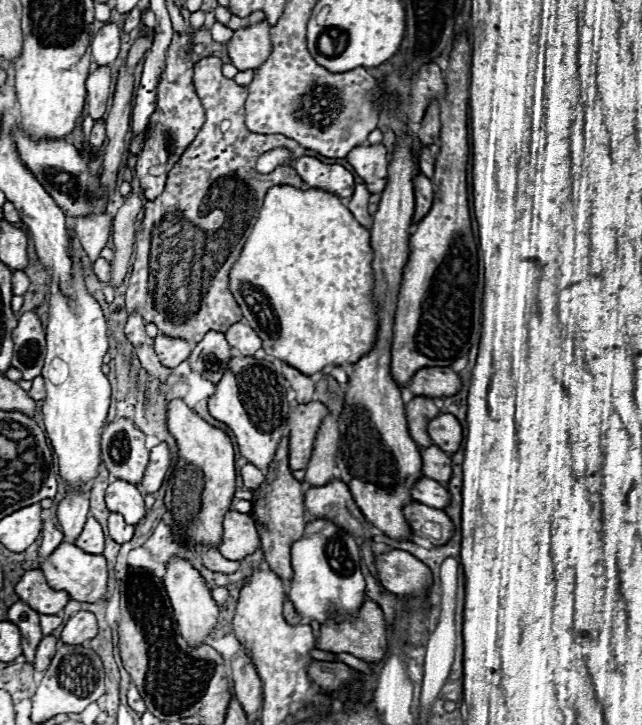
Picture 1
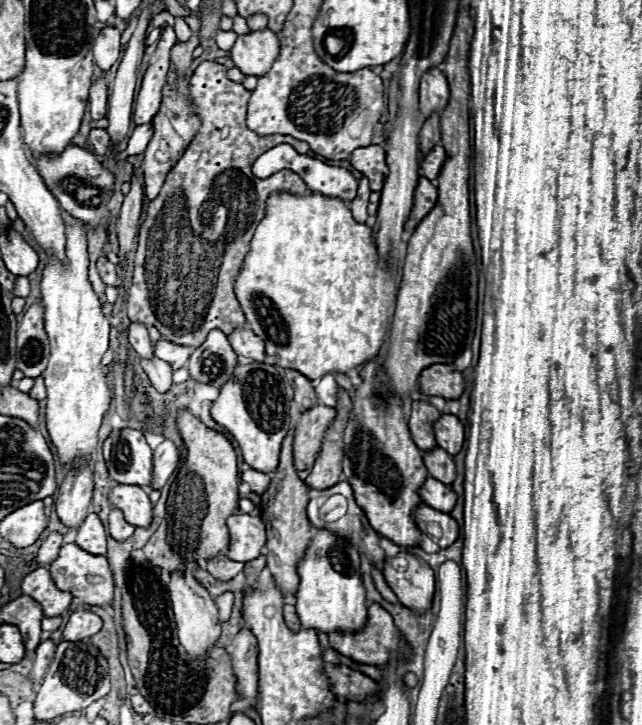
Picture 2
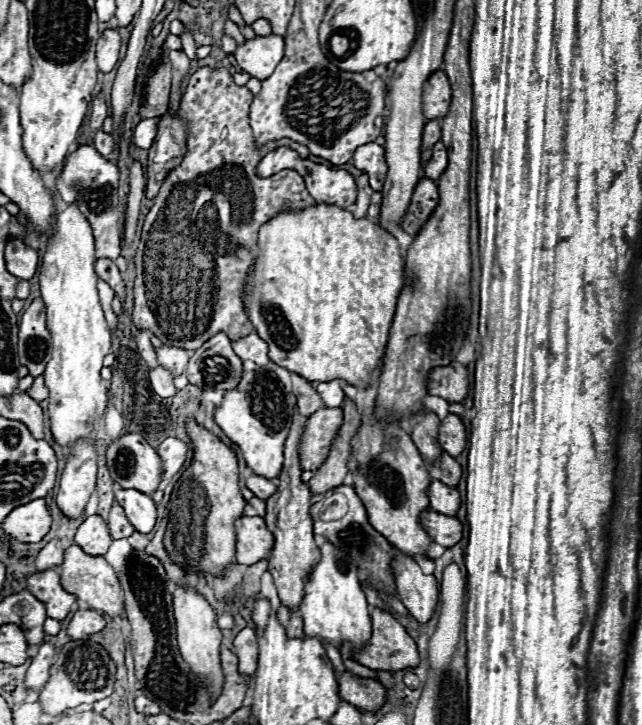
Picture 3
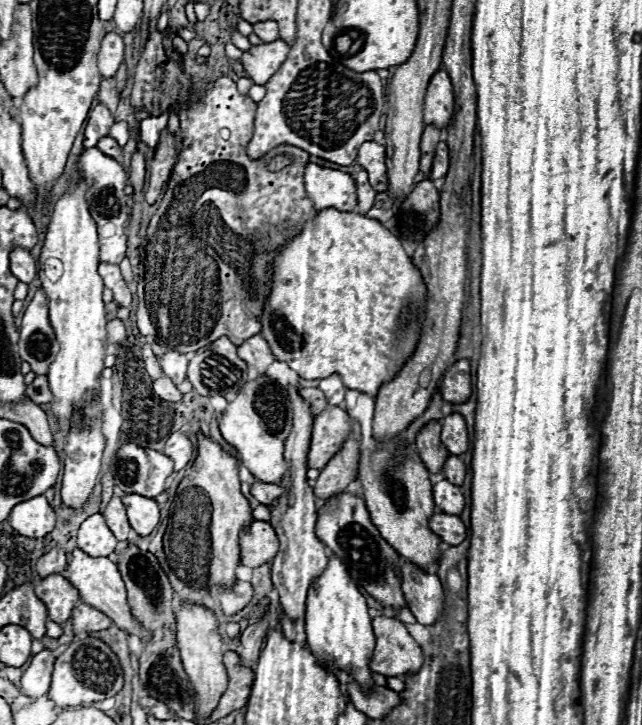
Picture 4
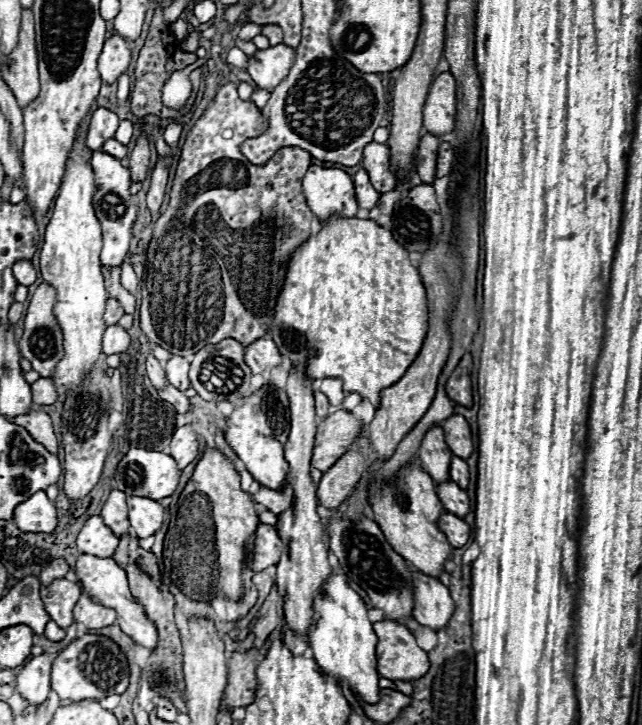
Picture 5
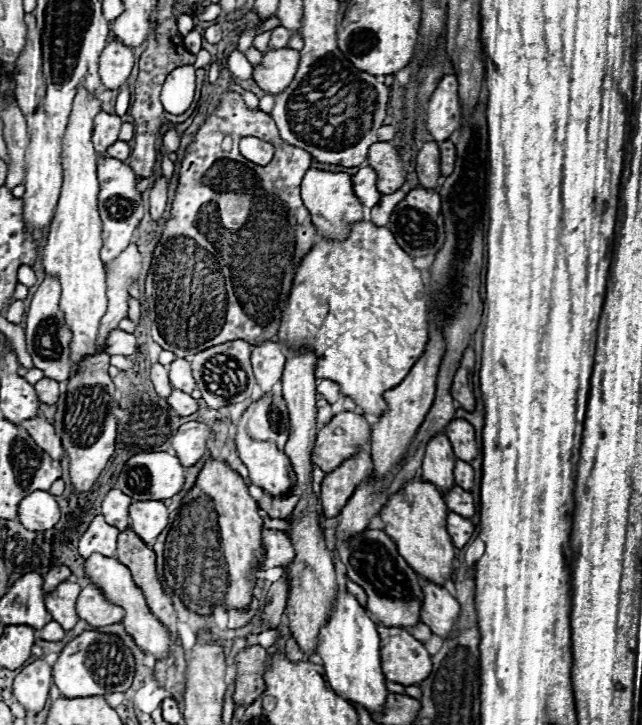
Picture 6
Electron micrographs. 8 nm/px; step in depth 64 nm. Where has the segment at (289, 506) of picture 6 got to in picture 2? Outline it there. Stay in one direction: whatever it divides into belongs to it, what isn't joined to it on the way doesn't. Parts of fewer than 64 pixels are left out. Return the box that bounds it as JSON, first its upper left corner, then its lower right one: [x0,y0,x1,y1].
[242,470,270,496]

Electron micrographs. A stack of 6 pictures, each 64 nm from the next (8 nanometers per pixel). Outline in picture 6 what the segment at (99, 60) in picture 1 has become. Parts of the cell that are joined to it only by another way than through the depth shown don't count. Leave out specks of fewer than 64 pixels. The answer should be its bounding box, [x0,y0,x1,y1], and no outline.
[100,42,134,90]

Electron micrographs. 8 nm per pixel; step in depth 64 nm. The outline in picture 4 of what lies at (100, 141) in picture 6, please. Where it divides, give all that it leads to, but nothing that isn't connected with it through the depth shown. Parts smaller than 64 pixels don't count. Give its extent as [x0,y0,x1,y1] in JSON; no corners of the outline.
[84,104,116,148]

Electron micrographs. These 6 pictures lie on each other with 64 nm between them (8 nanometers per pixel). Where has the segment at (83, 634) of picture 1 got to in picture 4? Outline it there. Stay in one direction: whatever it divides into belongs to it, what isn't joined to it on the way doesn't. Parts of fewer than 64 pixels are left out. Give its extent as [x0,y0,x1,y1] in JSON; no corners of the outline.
[72,600,112,632]

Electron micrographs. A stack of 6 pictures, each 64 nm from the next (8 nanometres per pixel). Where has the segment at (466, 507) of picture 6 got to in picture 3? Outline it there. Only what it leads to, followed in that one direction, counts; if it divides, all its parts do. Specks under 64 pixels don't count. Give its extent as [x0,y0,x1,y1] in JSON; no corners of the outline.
[428,480,460,516]

